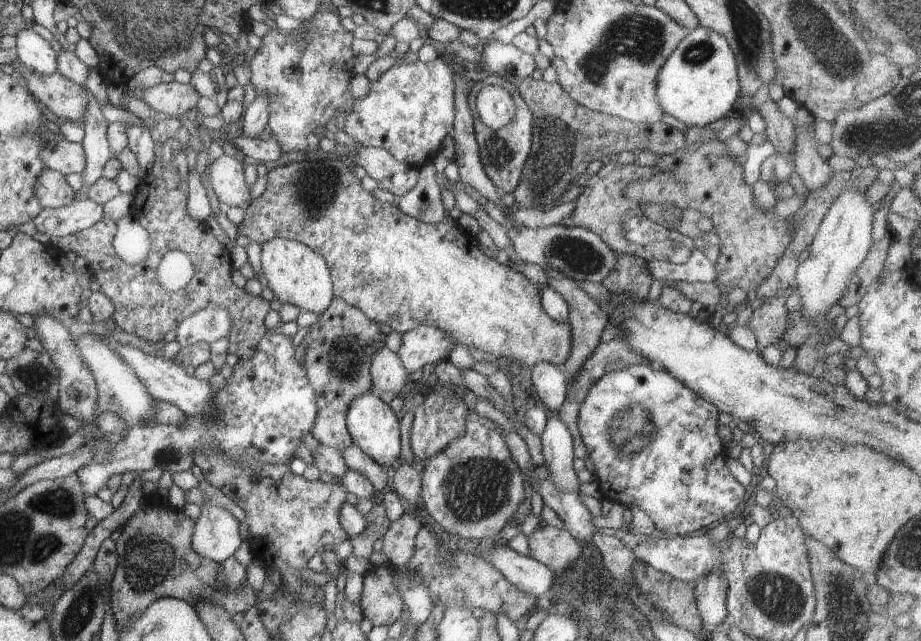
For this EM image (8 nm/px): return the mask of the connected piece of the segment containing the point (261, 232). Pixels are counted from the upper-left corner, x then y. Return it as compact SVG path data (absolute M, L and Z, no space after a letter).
M318 154L307 156L304 162L296 162L277 167L268 173L267 187L261 196L255 198L245 210L245 217L237 225L239 234L258 244L265 243L275 237L289 241L298 241L321 254L326 260L333 278L333 293L350 306L360 309L371 321L390 326L394 332L405 333L420 325L428 325L443 330L451 341L462 346L468 346L476 354L488 355L489 358L506 358L519 364L521 368L531 370L538 364L547 364L556 368L564 366L571 355L572 329L568 321L557 321L551 317L542 306L537 284L530 282L521 273L488 258L480 250L476 250L476 239L468 232L457 228L458 222L452 218L442 219L437 225L429 225L405 215L396 205L375 198L370 191L362 187L360 179L353 172L353 165L335 156Z

